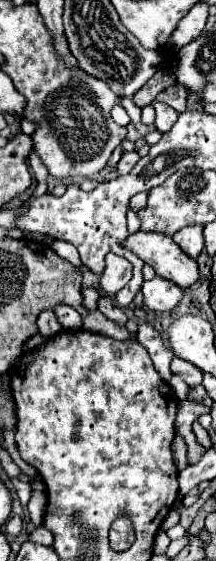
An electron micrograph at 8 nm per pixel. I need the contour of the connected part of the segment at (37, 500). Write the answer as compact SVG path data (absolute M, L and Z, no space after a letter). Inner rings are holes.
M33 489L33 491L31 491L31 499L29 499L27 509L29 509L29 517L31 517L31 521L33 521L35 527L39 527L41 521L43 521L45 505L47 505L47 497L45 497L43 489Z

